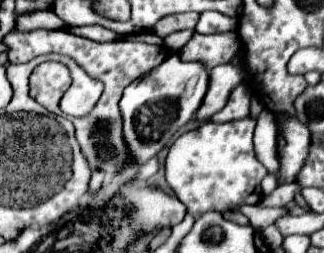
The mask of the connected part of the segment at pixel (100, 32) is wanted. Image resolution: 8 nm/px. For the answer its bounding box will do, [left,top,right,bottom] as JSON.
[67,25,119,41]

